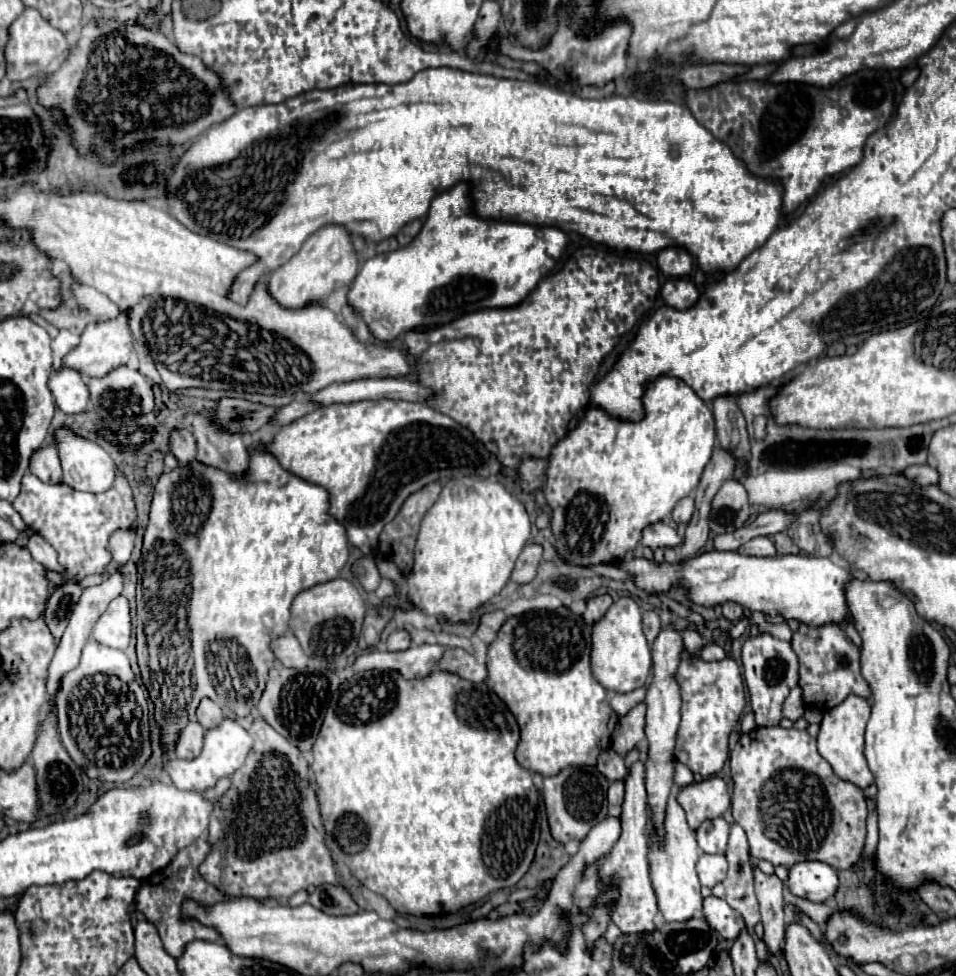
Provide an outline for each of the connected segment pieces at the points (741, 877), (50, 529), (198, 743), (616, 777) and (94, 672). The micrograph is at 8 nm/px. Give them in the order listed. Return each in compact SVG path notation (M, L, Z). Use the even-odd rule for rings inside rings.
M737 823L731 825L725 857L729 863L729 871L727 871L725 881L713 887L713 895L727 901L735 911L739 911L747 923L749 933L753 933L755 925L761 921L759 901L753 891L749 843L747 843L745 831Z
M27 473L21 481L21 493L13 507L19 511L29 529L39 533L47 543L59 553L59 563L71 573L71 577L105 575L111 563L107 551L109 535L115 529L129 529L135 519L135 503L131 497L131 487L123 475L115 479L115 485L107 493L81 493L69 485L43 485L35 475Z
M191 721L177 741L175 755L179 759L189 759L189 761L199 757L199 753L203 749L203 739L205 739L205 729L197 721Z
M607 749L607 753L603 753L599 757L599 763L597 763L597 769L609 779L609 781L623 781L625 775L627 775L627 765L623 765L623 759Z
M89 641L83 649L79 665L61 679L55 707L61 743L71 759L89 777L103 777L111 783L123 783L129 781L149 759L151 745L147 727L147 691L135 679L123 651ZM111 677L119 685L111 685Z

